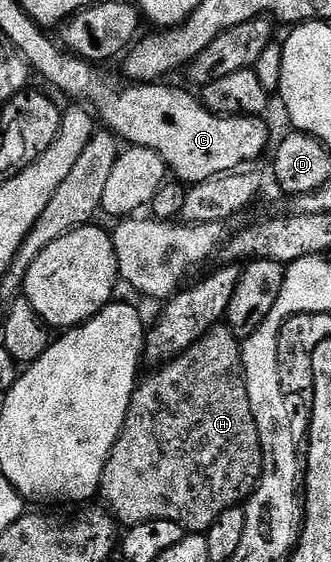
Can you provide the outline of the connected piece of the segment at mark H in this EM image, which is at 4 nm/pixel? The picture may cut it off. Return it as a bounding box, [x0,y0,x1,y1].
[99,325,266,533]

